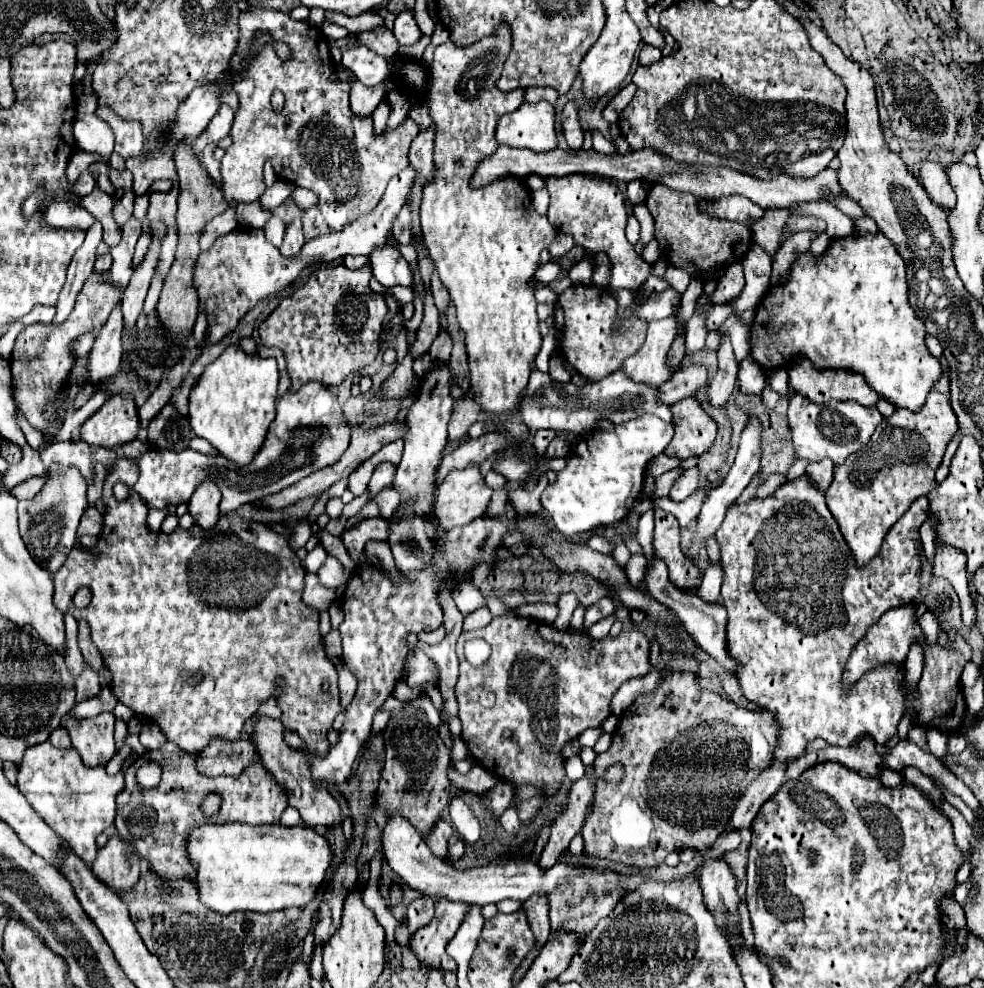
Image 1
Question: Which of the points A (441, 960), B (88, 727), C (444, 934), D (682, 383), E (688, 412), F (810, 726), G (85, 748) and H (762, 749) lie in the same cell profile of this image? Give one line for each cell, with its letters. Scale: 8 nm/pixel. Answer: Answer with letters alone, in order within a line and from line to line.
A C
B G
D
E
F
H

